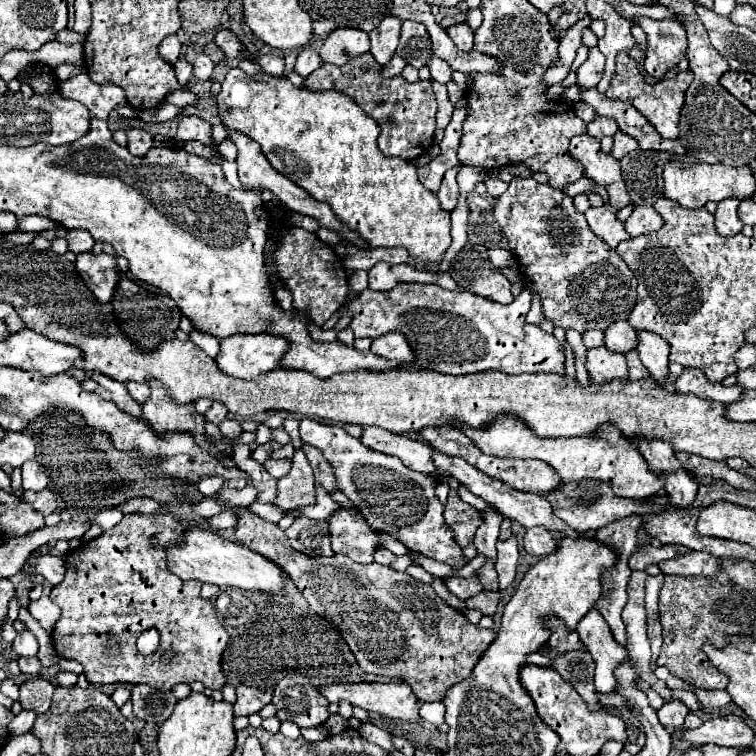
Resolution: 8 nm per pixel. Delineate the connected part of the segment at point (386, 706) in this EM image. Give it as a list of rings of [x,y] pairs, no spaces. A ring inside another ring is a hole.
[[[360,682],[360,683],[331,683],[331,685],[321,685],[321,695],[329,703],[339,703],[339,701],[349,701],[353,707],[361,707],[369,713],[383,715],[393,721],[405,721],[405,723],[415,723],[419,721],[419,699],[413,693],[411,685],[405,682],[401,683],[378,683],[378,682]]]

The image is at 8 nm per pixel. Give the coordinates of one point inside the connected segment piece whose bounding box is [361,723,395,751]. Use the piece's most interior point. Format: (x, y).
(380, 737)

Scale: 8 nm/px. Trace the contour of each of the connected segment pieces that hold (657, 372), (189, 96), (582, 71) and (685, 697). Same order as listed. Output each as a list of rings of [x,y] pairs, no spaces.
[[[637,331],[639,337],[639,345],[637,345],[637,353],[641,363],[649,369],[651,377],[659,383],[665,385],[663,379],[669,373],[667,365],[669,365],[669,343],[665,339],[661,339],[655,333],[647,333],[647,331]]]
[[[175,91],[167,97],[165,102],[176,105],[178,107],[184,107],[190,103],[196,101],[198,97],[190,91]]]
[[[597,47],[589,49],[587,61],[577,69],[577,85],[581,89],[595,87],[603,77],[603,67],[605,67],[605,55],[601,55]]]
[[[672,690],[672,695],[674,699],[681,700],[691,711],[696,711],[701,708],[696,696],[689,691]]]

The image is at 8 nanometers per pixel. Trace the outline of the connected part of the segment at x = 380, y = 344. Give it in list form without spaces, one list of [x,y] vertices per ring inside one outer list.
[[[399,331],[383,335],[381,339],[375,339],[371,345],[371,351],[385,359],[395,359],[395,361],[405,361],[405,363],[413,361],[413,351],[405,335],[401,335]]]

